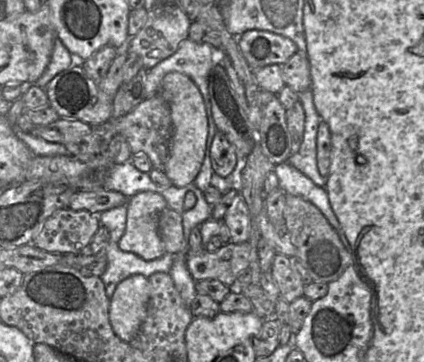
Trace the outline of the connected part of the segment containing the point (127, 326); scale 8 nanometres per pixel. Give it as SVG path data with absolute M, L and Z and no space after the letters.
M142 274L121 281L114 290L109 305L109 320L114 333L130 343L143 323L150 297L150 283Z

